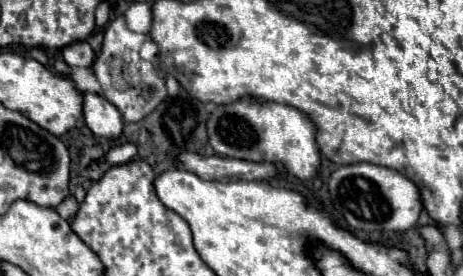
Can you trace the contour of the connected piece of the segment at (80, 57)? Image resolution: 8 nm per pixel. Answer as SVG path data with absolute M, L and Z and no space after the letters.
M79 41L79 43L73 43L73 45L65 47L63 57L65 57L67 65L85 67L85 69L89 69L89 65L93 65L93 61L97 59L95 51L91 49L91 45L87 41Z

